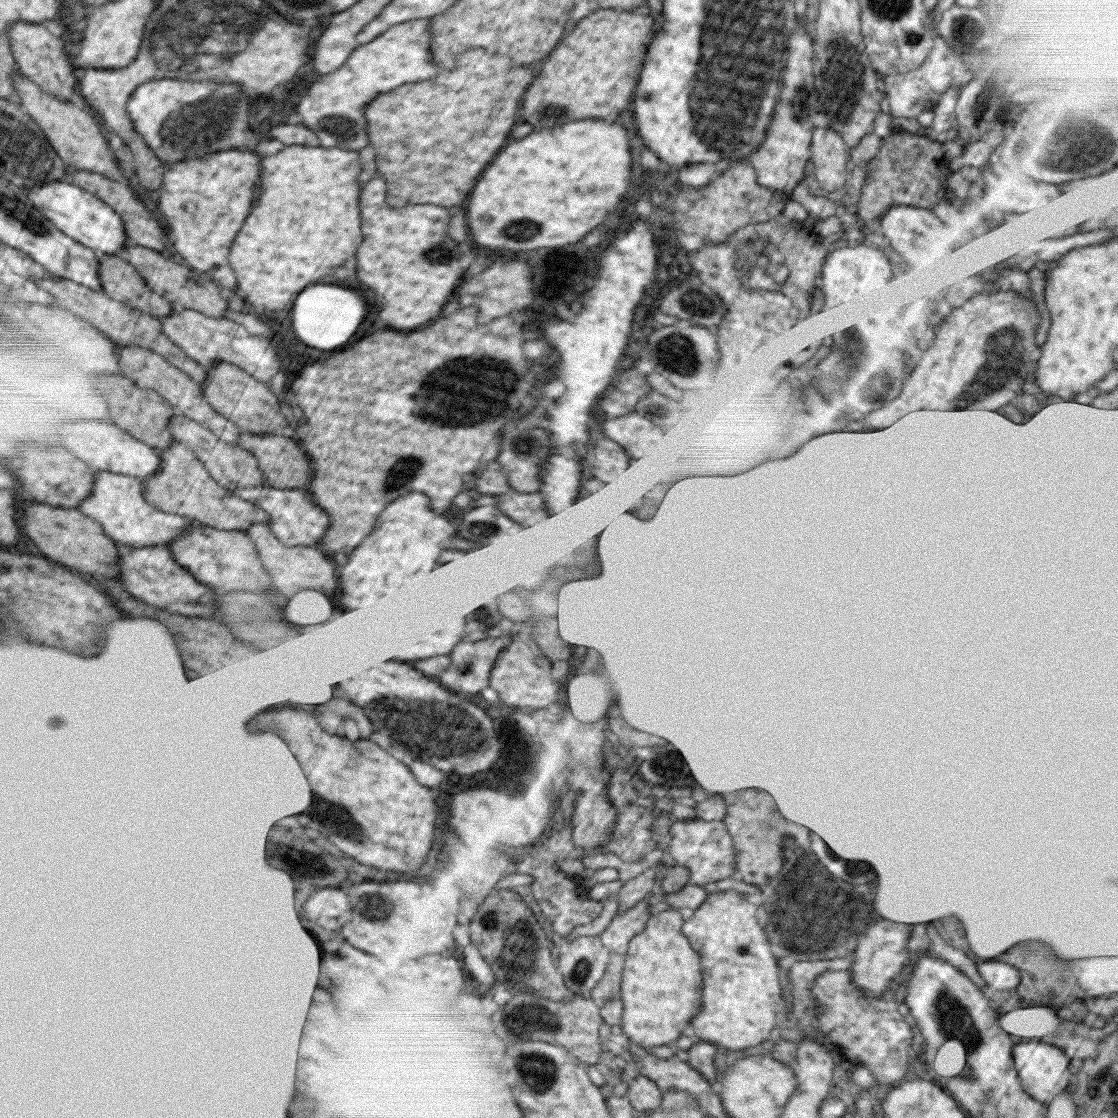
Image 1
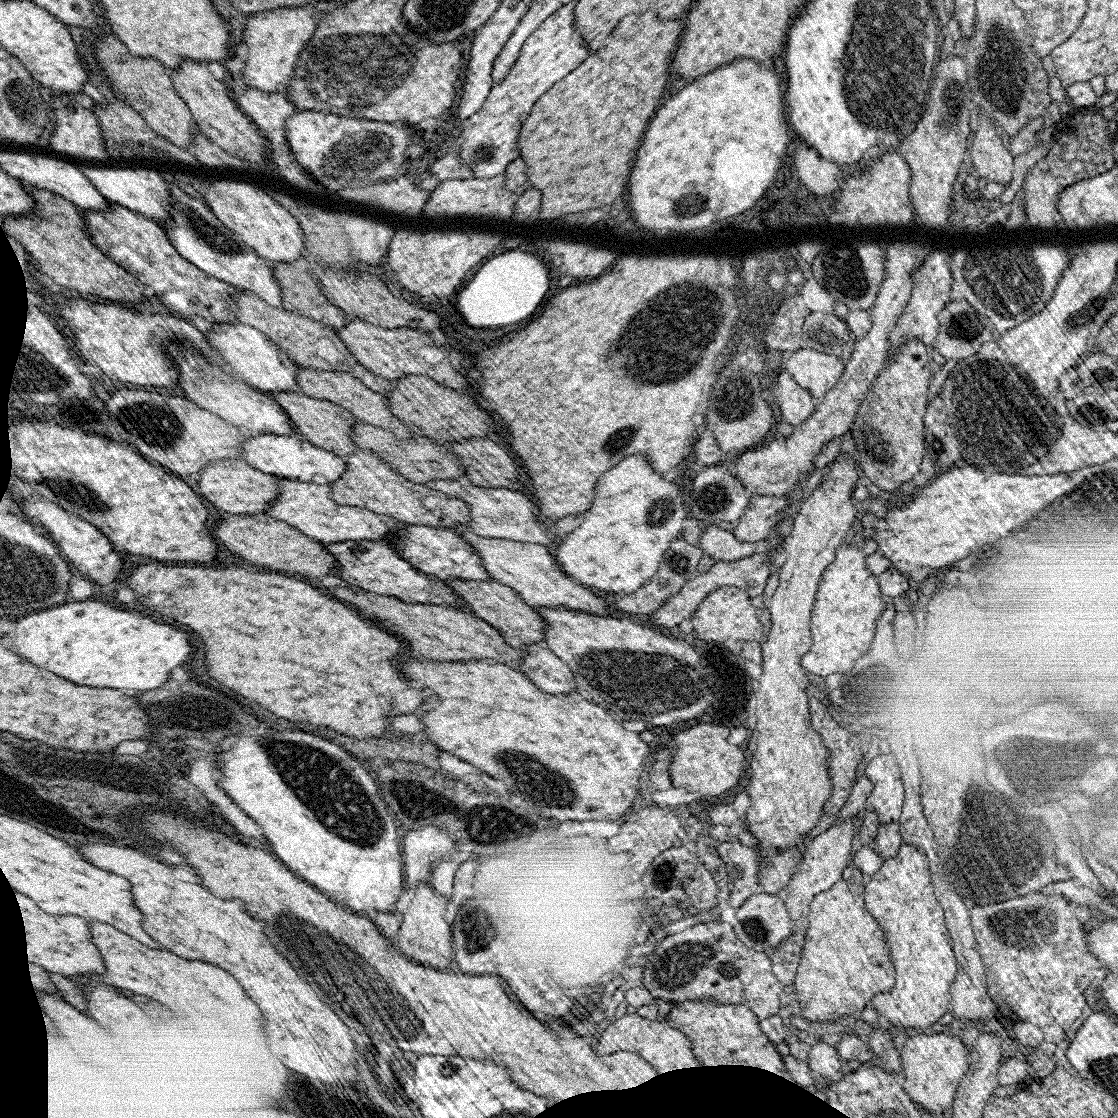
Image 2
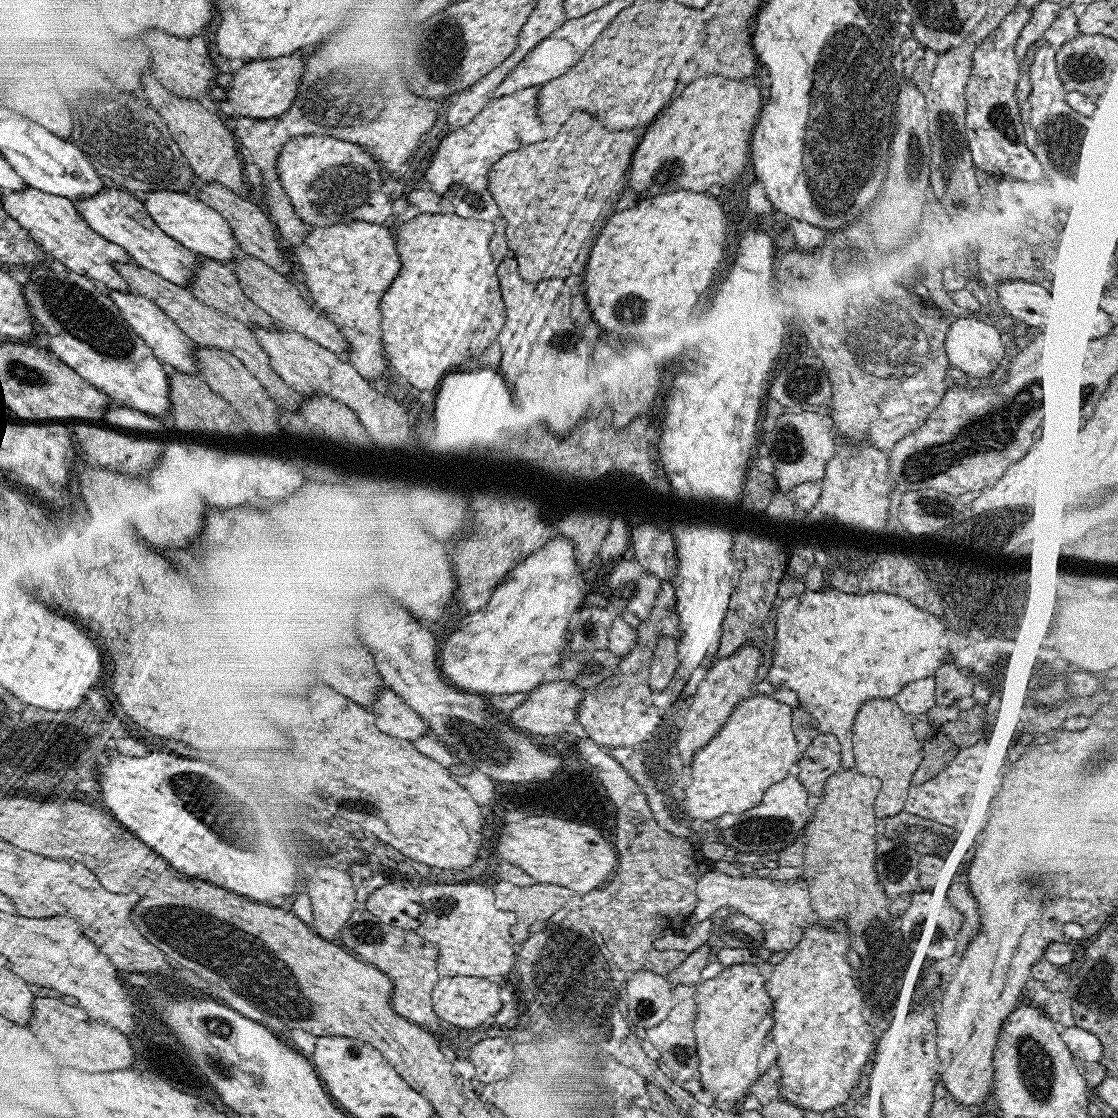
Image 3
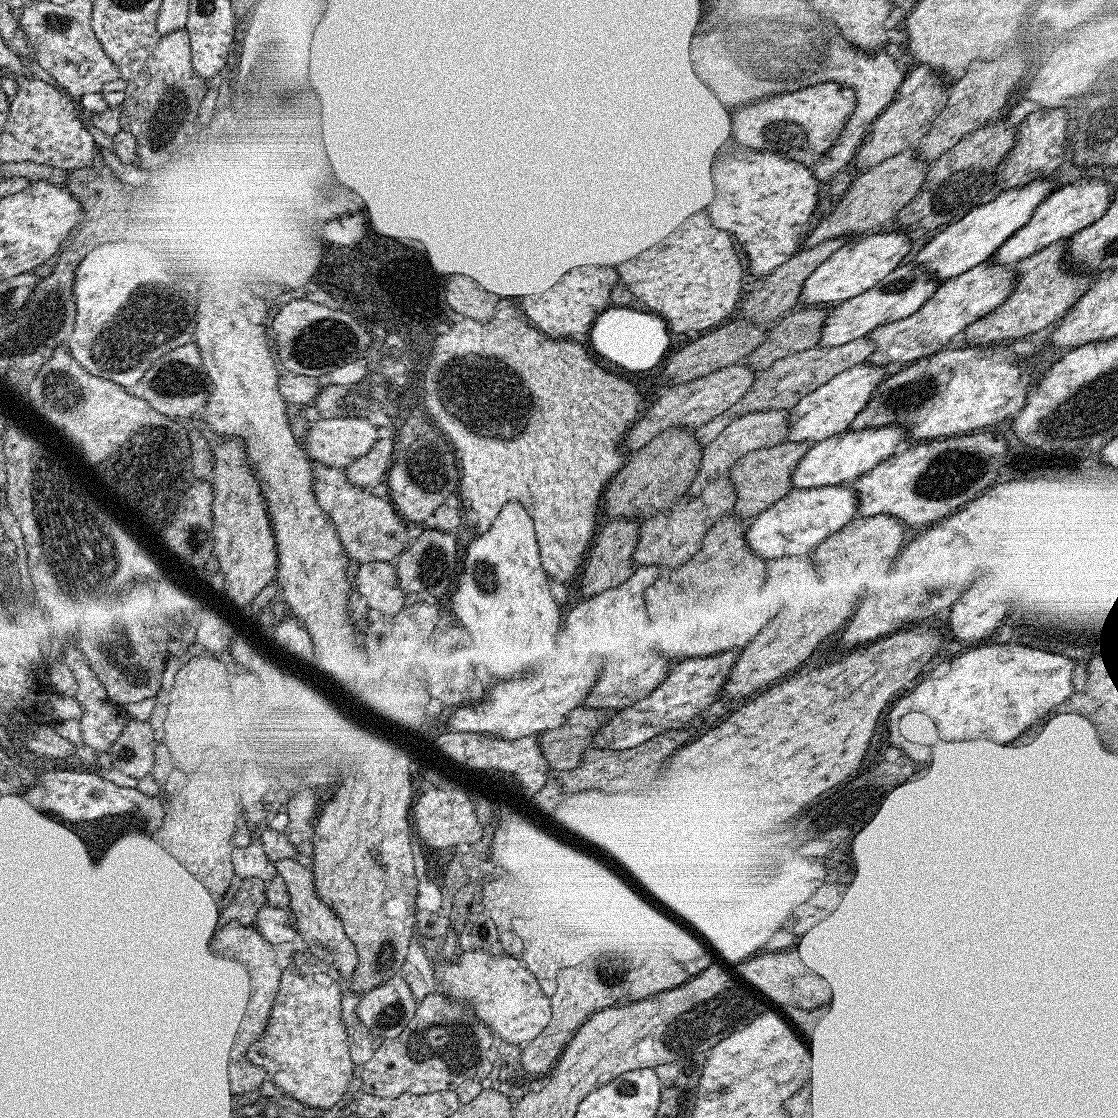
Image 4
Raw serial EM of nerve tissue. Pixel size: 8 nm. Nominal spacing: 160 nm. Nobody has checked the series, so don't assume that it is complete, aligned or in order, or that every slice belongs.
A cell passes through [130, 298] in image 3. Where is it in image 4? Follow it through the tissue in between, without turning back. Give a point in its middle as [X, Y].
[829, 410]

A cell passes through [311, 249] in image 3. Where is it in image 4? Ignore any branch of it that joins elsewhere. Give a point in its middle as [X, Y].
[769, 202]

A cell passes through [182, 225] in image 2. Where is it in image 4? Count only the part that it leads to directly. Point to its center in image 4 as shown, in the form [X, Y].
[901, 292]

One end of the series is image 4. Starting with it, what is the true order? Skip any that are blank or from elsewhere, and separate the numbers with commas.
4, 2, 1, 3

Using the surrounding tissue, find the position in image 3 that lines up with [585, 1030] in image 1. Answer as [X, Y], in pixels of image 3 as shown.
[645, 1079]

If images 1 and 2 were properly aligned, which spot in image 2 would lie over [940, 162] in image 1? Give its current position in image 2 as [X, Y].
[1100, 125]

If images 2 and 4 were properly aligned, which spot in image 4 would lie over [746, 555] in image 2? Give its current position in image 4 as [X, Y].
[407, 647]

